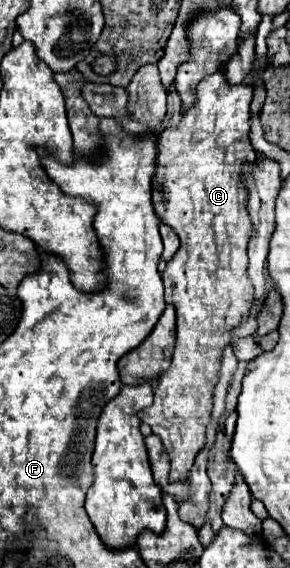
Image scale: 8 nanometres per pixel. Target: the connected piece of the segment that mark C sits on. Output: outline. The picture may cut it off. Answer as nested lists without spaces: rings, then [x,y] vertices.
[[[218,71],[198,83],[196,105],[182,115],[182,121],[176,129],[164,129],[158,143],[156,175],[152,179],[152,203],[156,215],[180,237],[180,249],[166,263],[162,273],[166,303],[174,305],[176,309],[176,349],[172,355],[172,365],[154,387],[154,403],[148,409],[142,409],[138,417],[162,439],[170,455],[170,481],[190,475],[190,467],[206,443],[206,425],[210,423],[210,409],[214,405],[214,385],[218,383],[222,349],[226,349],[230,343],[230,333],[250,315],[250,301],[254,297],[246,255],[252,223],[246,209],[248,189],[242,181],[246,173],[244,165],[252,165],[256,161],[250,147],[250,101],[250,85],[230,85],[224,77],[224,71]]]

